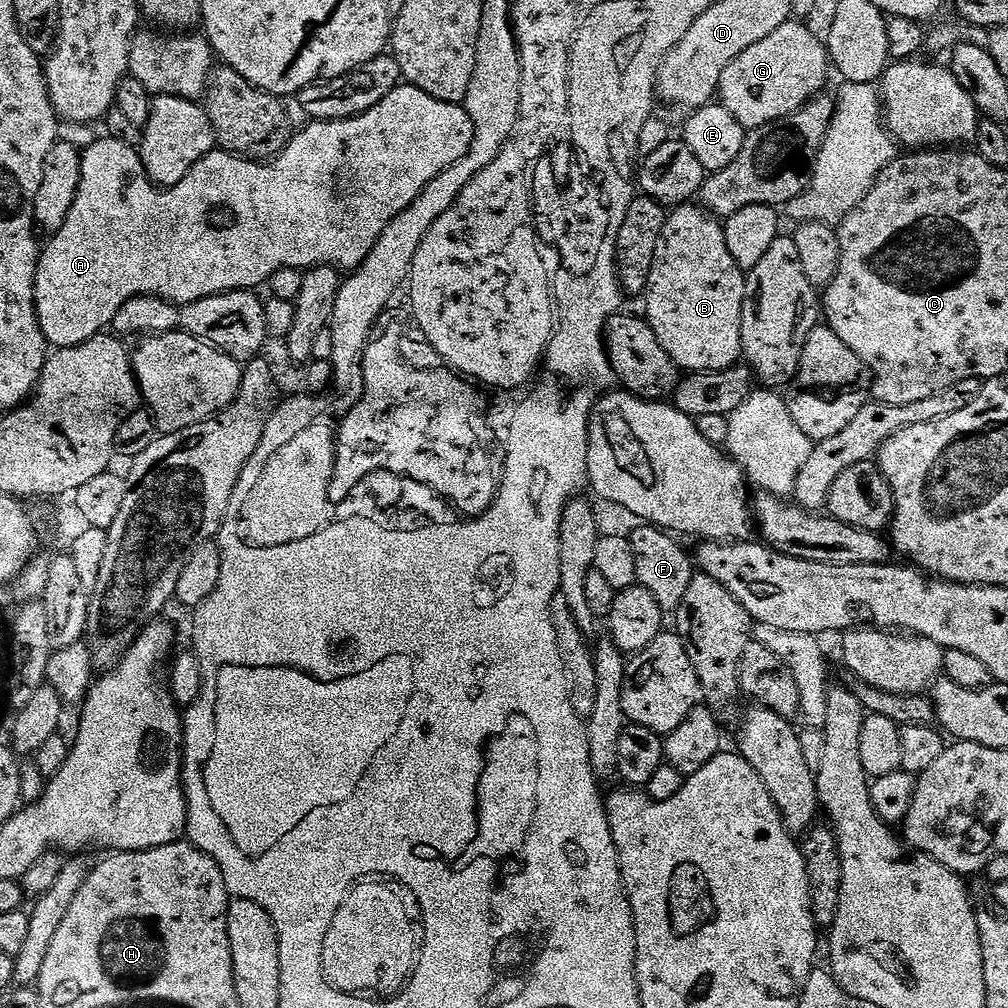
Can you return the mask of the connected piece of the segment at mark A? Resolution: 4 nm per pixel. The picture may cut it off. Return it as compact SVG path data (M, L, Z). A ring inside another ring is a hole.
M411 86L394 89L378 106L366 110L361 116L351 116L349 120L318 120L309 122L293 135L277 156L267 162L257 162L242 156L233 156L223 150L214 150L202 157L196 165L172 188L162 188L152 183L142 166L142 158L137 149L126 146L111 138L98 138L89 148L83 149L80 157L80 185L74 202L60 227L51 233L52 241L43 245L40 260L36 264L36 317L42 326L42 334L53 349L78 346L101 335L111 325L114 314L126 302L135 296L156 296L159 300L168 300L171 304L183 306L198 302L207 296L217 296L220 292L238 292L256 290L267 285L268 279L283 268L307 270L317 268L319 264L329 264L337 270L355 270L374 250L378 238L384 235L386 226L402 210L409 208L422 194L422 190L438 174L442 174L454 162L458 162L470 150L476 131L467 108L463 104L451 104L430 98L422 90Z

